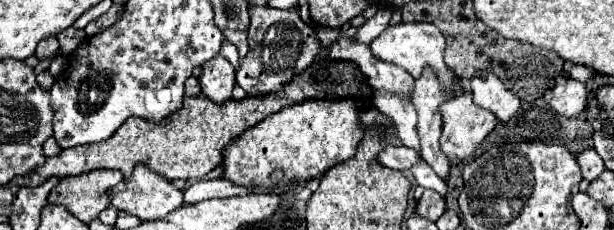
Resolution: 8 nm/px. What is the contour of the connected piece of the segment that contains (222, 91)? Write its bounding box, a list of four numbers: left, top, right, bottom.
[199,56,235,104]

